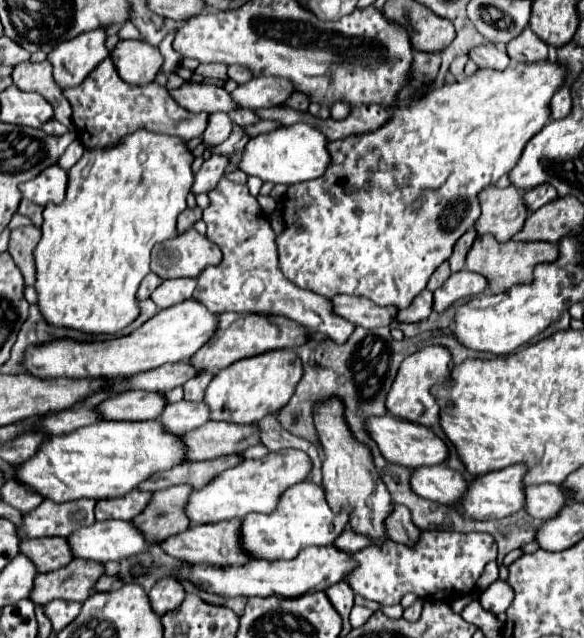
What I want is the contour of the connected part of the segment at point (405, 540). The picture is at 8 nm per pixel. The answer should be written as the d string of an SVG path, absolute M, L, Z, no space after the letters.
M395 505L395 511L387 519L389 539L395 541L395 543L403 543L403 545L411 547L419 541L419 533L421 533L421 529L415 527L415 523L411 521L409 509L403 507L403 505Z

